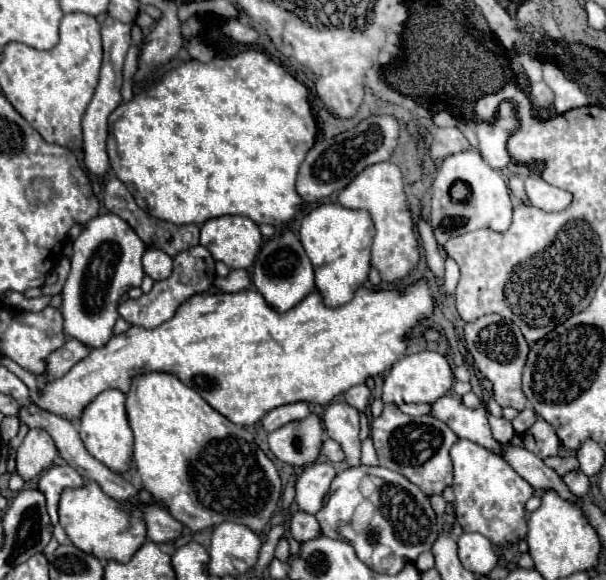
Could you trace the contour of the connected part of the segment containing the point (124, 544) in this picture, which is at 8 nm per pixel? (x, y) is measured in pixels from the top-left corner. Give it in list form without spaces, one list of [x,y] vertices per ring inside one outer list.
[[[88,481],[78,489],[66,489],[62,493],[60,507],[58,507],[60,525],[78,549],[98,559],[106,559],[106,561],[114,559],[114,561],[126,563],[134,555],[134,551],[138,551],[138,547],[146,541],[146,523],[142,519],[142,513],[136,507],[136,501],[150,503],[152,499],[146,491],[140,491],[140,495],[132,499],[132,503],[118,503],[110,499],[98,487],[98,483]]]

